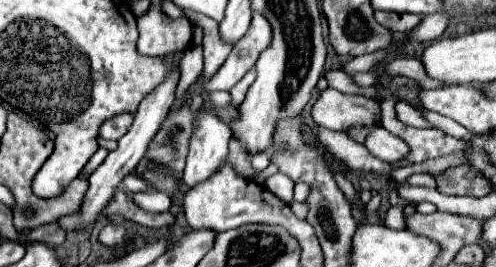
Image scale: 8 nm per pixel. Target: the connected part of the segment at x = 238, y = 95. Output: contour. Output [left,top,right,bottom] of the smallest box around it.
[230,67,256,107]

